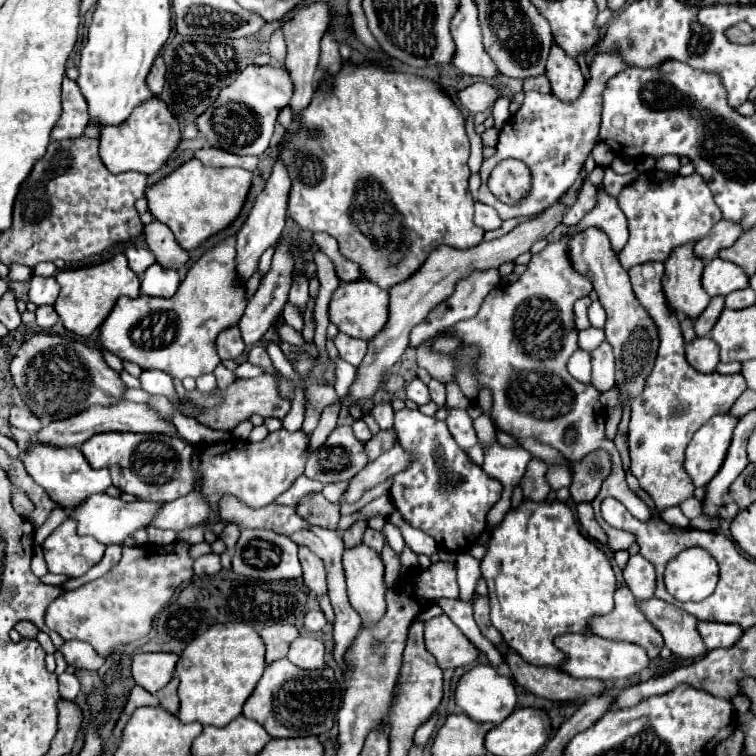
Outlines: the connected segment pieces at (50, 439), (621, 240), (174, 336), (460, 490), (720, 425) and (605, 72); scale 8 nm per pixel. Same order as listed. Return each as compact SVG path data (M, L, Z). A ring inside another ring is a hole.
M124 400L124 402L118 402L116 406L108 406L108 408L92 406L84 414L78 414L76 418L68 418L64 422L52 422L52 424L48 424L46 428L42 428L38 432L36 442L42 444L42 446L70 448L70 446L80 446L82 442L86 442L88 438L92 438L94 434L100 434L100 432L142 432L142 434L154 434L156 432L156 434L164 434L164 436L172 436L172 438L184 440L178 434L178 430L172 424L172 420L164 418L158 410L154 410L148 404L136 404L136 402Z
M604 190L598 192L598 204L592 212L588 212L580 224L574 226L572 234L578 234L580 230L584 232L586 228L600 228L604 230L604 234L608 234L612 250L616 254L620 254L620 250L624 248L626 240L628 240L628 224L626 218L622 214L622 210L616 206L616 200L606 196Z
M226 236L214 248L204 252L188 270L186 278L180 282L176 294L172 298L162 296L120 296L114 304L108 318L98 328L100 346L112 354L116 354L124 362L134 362L142 370L162 370L176 380L184 380L188 376L198 378L202 374L214 372L220 364L220 356L216 350L216 338L220 332L238 324L246 306L246 286L238 284L236 270L236 236Z
M402 408L394 412L394 430L398 432L400 444L410 450L416 456L416 462L402 474L396 474L390 486L390 498L396 510L416 528L424 530L428 536L432 536L438 544L438 548L444 548L448 552L468 552L482 532L486 530L486 514L494 506L494 502L500 498L500 482L494 478L488 478L480 466L476 466L460 446L456 446L446 422L440 422L432 416L424 416L420 410Z
M718 414L718 416L712 416L694 434L692 442L686 448L684 468L688 470L696 486L708 484L722 468L736 424L738 424L738 418L730 414Z
M602 52L596 54L596 58L590 64L590 82L584 86L582 98L576 102L560 102L554 94L538 94L538 92L528 92L524 98L524 104L520 110L510 116L510 120L502 126L498 134L498 144L496 144L496 154L490 160L484 160L480 168L482 176L482 186L478 190L476 202L486 204L498 212L502 220L516 218L516 216L534 216L552 206L556 200L560 200L576 182L580 176L580 170L598 142L598 130L600 130L600 94L608 82L608 78L616 76L626 68L624 58L616 52ZM506 158L514 158L524 162L530 168L532 174L532 184L528 194L518 200L516 204L504 204L500 202L490 190L488 190L488 176Z

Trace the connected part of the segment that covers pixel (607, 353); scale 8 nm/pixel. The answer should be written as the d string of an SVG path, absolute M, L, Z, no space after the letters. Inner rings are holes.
M606 340L592 352L590 384L598 392L606 392L614 386L614 354L612 354L612 346L608 346Z

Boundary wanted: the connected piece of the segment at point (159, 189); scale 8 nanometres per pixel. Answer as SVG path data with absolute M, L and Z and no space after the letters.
M192 158L168 176L148 186L144 196L154 220L166 224L184 250L194 250L208 236L224 230L240 212L248 194L252 172L242 168L212 168Z

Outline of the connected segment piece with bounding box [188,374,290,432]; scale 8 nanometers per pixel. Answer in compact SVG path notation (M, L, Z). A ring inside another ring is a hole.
M270 374L252 378L252 380L236 380L228 390L216 390L214 394L200 394L198 390L192 390L192 392L188 392L188 398L192 402L196 402L198 406L206 408L206 412L202 416L198 416L198 420L210 428L216 428L222 432L230 432L238 422L246 420L250 414L260 414L264 418L276 416L282 420L290 410L290 400L280 398L274 376L270 376Z

